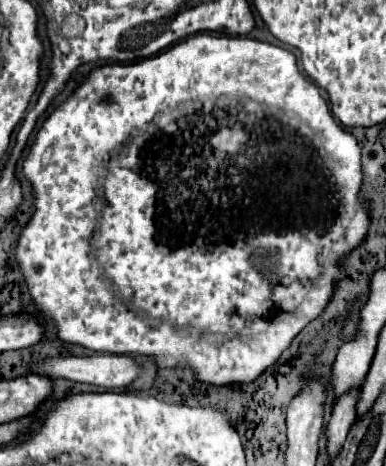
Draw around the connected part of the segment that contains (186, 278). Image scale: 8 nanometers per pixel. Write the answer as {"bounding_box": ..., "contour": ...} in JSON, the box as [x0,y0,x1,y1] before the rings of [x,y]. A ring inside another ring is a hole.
{"bounding_box":[17,32,370,385],"contour":[[[202,32],[202,33],[198,33],[198,34],[196,34],[196,35],[195,35],[195,37],[189,37],[189,39],[187,39],[187,41],[183,41],[183,43],[179,43],[179,45],[175,45],[175,47],[171,47],[171,49],[169,49],[169,51],[163,51],[163,53],[161,53],[161,55],[157,55],[157,57],[149,57],[149,59],[143,59],[143,61],[139,61],[139,63],[135,63],[135,65],[117,65],[117,63],[113,63],[113,65],[105,65],[105,67],[99,67],[99,69],[95,69],[95,71],[91,71],[91,75],[89,75],[89,77],[87,77],[87,81],[85,81],[85,83],[83,83],[83,85],[81,85],[81,87],[79,87],[79,89],[77,89],[77,91],[75,91],[75,95],[73,95],[73,97],[69,97],[69,99],[67,99],[67,101],[65,101],[65,103],[61,103],[61,105],[59,105],[59,107],[57,107],[57,109],[55,109],[55,111],[53,111],[53,113],[51,113],[51,115],[49,115],[49,117],[47,117],[47,121],[45,121],[45,123],[43,123],[43,127],[41,127],[41,131],[39,131],[39,133],[37,133],[37,141],[35,141],[35,145],[33,145],[33,147],[31,147],[31,151],[29,151],[29,155],[27,155],[27,157],[25,157],[25,163],[23,163],[23,173],[25,173],[25,175],[27,175],[27,179],[29,179],[29,181],[31,181],[31,183],[33,183],[33,189],[35,189],[35,207],[37,207],[37,211],[35,211],[35,215],[33,215],[33,219],[31,219],[31,221],[29,221],[29,223],[27,223],[27,227],[25,227],[25,229],[23,229],[23,233],[21,233],[21,237],[19,237],[19,245],[17,245],[17,261],[19,261],[19,265],[21,265],[21,269],[23,269],[23,273],[25,273],[25,279],[27,279],[27,283],[29,283],[29,293],[31,293],[31,297],[33,297],[33,299],[35,299],[35,303],[37,303],[37,307],[39,307],[39,311],[41,311],[41,313],[43,313],[43,315],[45,315],[45,319],[47,319],[47,321],[49,321],[49,323],[55,323],[55,327],[57,327],[57,331],[59,331],[59,337],[61,337],[61,339],[63,339],[63,341],[67,341],[67,343],[75,343],[75,345],[83,345],[83,347],[87,347],[87,349],[93,349],[93,351],[105,351],[105,353],[119,353],[119,355],[149,355],[149,357],[155,357],[155,359],[157,359],[157,363],[159,363],[159,367],[185,367],[185,365],[189,365],[189,367],[191,367],[191,369],[193,369],[193,373],[195,373],[195,377],[197,377],[197,379],[199,379],[199,381],[207,381],[207,383],[213,383],[213,385],[231,385],[231,383],[243,383],[243,381],[251,381],[251,379],[255,379],[255,377],[257,377],[257,375],[261,375],[261,371],[265,371],[265,369],[267,369],[267,367],[269,367],[269,365],[273,365],[273,363],[275,363],[275,361],[277,361],[277,359],[279,359],[279,355],[281,355],[281,351],[285,351],[285,349],[287,349],[287,347],[289,347],[289,341],[291,341],[291,339],[293,339],[293,337],[295,337],[295,335],[297,335],[297,333],[299,333],[299,331],[301,331],[301,329],[303,329],[303,327],[305,327],[305,325],[307,325],[307,323],[309,323],[309,321],[312,321],[312,320],[314,320],[314,319],[316,319],[316,318],[317,318],[317,317],[319,317],[319,315],[321,315],[321,314],[322,314],[322,312],[323,312],[323,311],[324,311],[324,309],[325,309],[325,307],[326,307],[326,305],[327,305],[327,303],[328,303],[328,302],[329,302],[329,301],[330,301],[330,299],[331,299],[331,298],[332,298],[332,296],[333,296],[333,293],[334,293],[334,288],[335,288],[335,285],[336,285],[336,283],[337,283],[337,280],[338,280],[338,278],[339,278],[339,276],[340,276],[340,269],[341,269],[341,265],[343,265],[343,261],[345,261],[345,259],[346,259],[346,258],[347,258],[347,255],[349,255],[349,253],[351,253],[351,251],[354,251],[354,250],[355,250],[355,247],[357,247],[357,245],[359,245],[359,243],[361,243],[361,241],[363,241],[363,237],[366,237],[366,235],[367,235],[367,233],[368,233],[368,229],[369,229],[369,225],[370,225],[370,217],[369,217],[369,212],[368,212],[368,207],[369,207],[369,206],[365,206],[365,205],[363,205],[363,203],[361,203],[361,201],[357,201],[357,193],[359,193],[359,187],[361,187],[361,186],[362,186],[362,183],[363,183],[363,173],[362,173],[362,171],[361,171],[361,147],[360,147],[360,146],[359,146],[359,143],[358,143],[358,141],[357,141],[357,140],[356,140],[356,138],[355,138],[355,137],[354,137],[354,136],[353,136],[353,135],[351,135],[351,134],[350,134],[350,133],[346,133],[346,132],[345,132],[345,131],[341,131],[341,129],[339,129],[339,125],[337,125],[337,123],[335,123],[335,119],[334,119],[334,117],[333,117],[333,115],[332,115],[332,112],[331,112],[331,110],[330,110],[330,107],[329,107],[329,104],[328,104],[328,101],[327,101],[327,100],[326,100],[326,99],[324,99],[324,98],[323,98],[323,97],[321,97],[321,95],[319,95],[319,87],[317,87],[317,85],[315,85],[315,81],[311,81],[311,79],[307,79],[307,77],[305,77],[305,75],[303,75],[303,73],[301,73],[301,71],[299,71],[299,67],[297,67],[297,59],[295,59],[295,55],[293,55],[293,53],[291,53],[291,51],[285,51],[285,49],[281,49],[281,47],[277,47],[277,45],[271,45],[271,43],[263,43],[263,41],[255,41],[255,39],[245,39],[245,37],[244,37],[244,36],[235,36],[235,37],[228,37],[228,36],[226,36],[226,35],[215,35],[215,34],[214,34],[214,33],[211,33],[211,32]],[[205,95],[213,95],[213,97],[219,97],[219,95],[235,95],[235,97],[241,97],[241,99],[235,99],[235,97],[219,97],[219,99],[199,99],[199,97],[205,97]],[[143,125],[147,125],[147,127],[145,127],[145,129],[143,129],[143,131],[139,131],[139,135],[135,135],[135,137],[133,137],[133,139],[131,139],[131,127],[135,127],[135,131],[137,131],[137,129],[141,129],[141,127],[143,127]],[[353,167],[357,167],[357,171],[355,171],[355,173],[357,173],[357,175],[351,175],[351,169],[353,169]],[[341,237],[342,237],[342,238],[343,238],[343,245],[341,245],[341,247],[343,247],[343,250],[342,250],[342,251],[340,251],[340,252],[335,252],[335,251],[334,251],[334,249],[333,249],[333,243],[335,243],[335,241],[339,241],[339,239],[341,239]],[[97,261],[99,261],[99,265],[101,265],[101,269],[103,269],[103,273],[105,273],[105,275],[107,275],[107,277],[111,277],[111,283],[113,283],[113,285],[117,285],[117,287],[119,287],[119,289],[123,289],[123,291],[125,291],[125,293],[129,293],[129,299],[131,299],[131,301],[133,301],[133,305],[135,305],[135,307],[137,307],[137,309],[139,309],[139,311],[143,311],[143,313],[145,313],[145,315],[147,315],[147,317],[157,317],[157,319],[163,319],[163,321],[167,321],[167,323],[169,323],[169,325],[177,325],[177,327],[181,327],[181,329],[185,329],[185,331],[175,331],[175,327],[163,327],[163,323],[159,323],[159,327],[155,327],[155,325],[151,325],[151,323],[149,323],[149,321],[147,321],[147,319],[145,319],[145,317],[143,317],[143,315],[139,315],[139,313],[135,313],[135,309],[127,309],[127,307],[125,307],[125,305],[123,305],[123,303],[121,303],[121,301],[119,301],[119,297],[117,297],[117,293],[115,293],[115,291],[111,291],[111,289],[109,289],[109,287],[107,287],[107,281],[105,281],[105,279],[103,279],[103,275],[101,275],[101,271],[99,271],[99,267],[97,267]],[[187,331],[197,331],[197,333],[215,333],[215,335],[213,335],[213,339],[211,339],[211,341],[207,341],[207,339],[197,339],[197,337],[195,337],[195,335],[187,335]]]}

